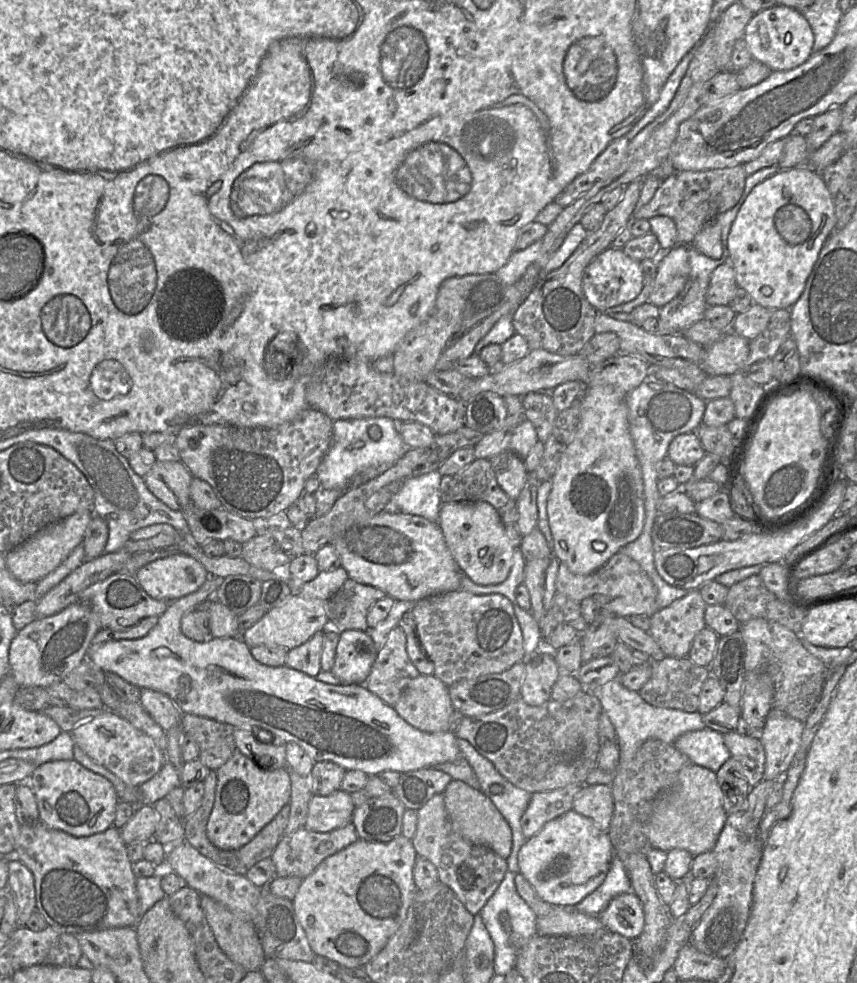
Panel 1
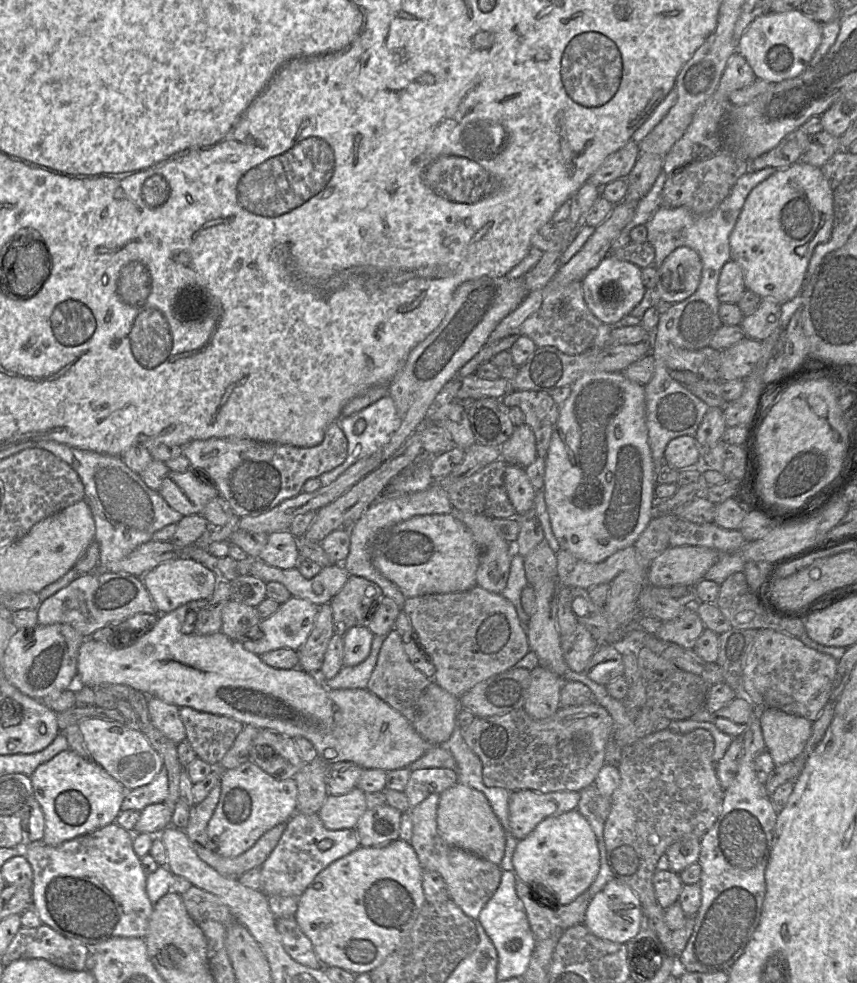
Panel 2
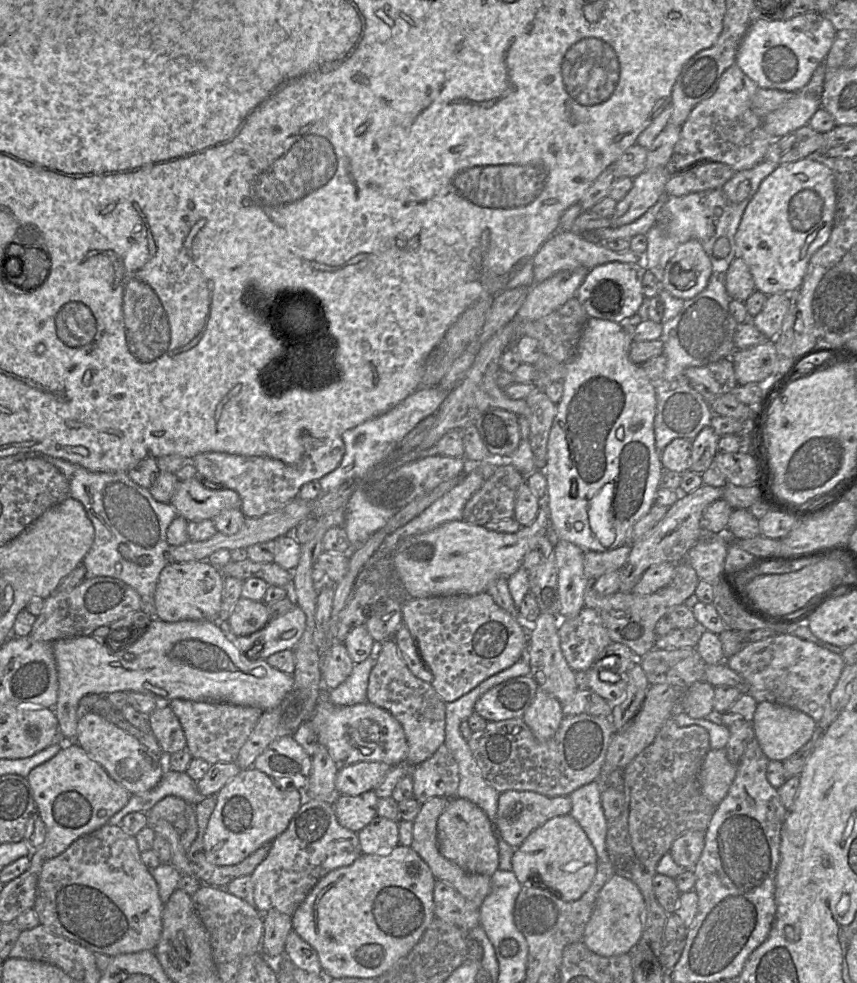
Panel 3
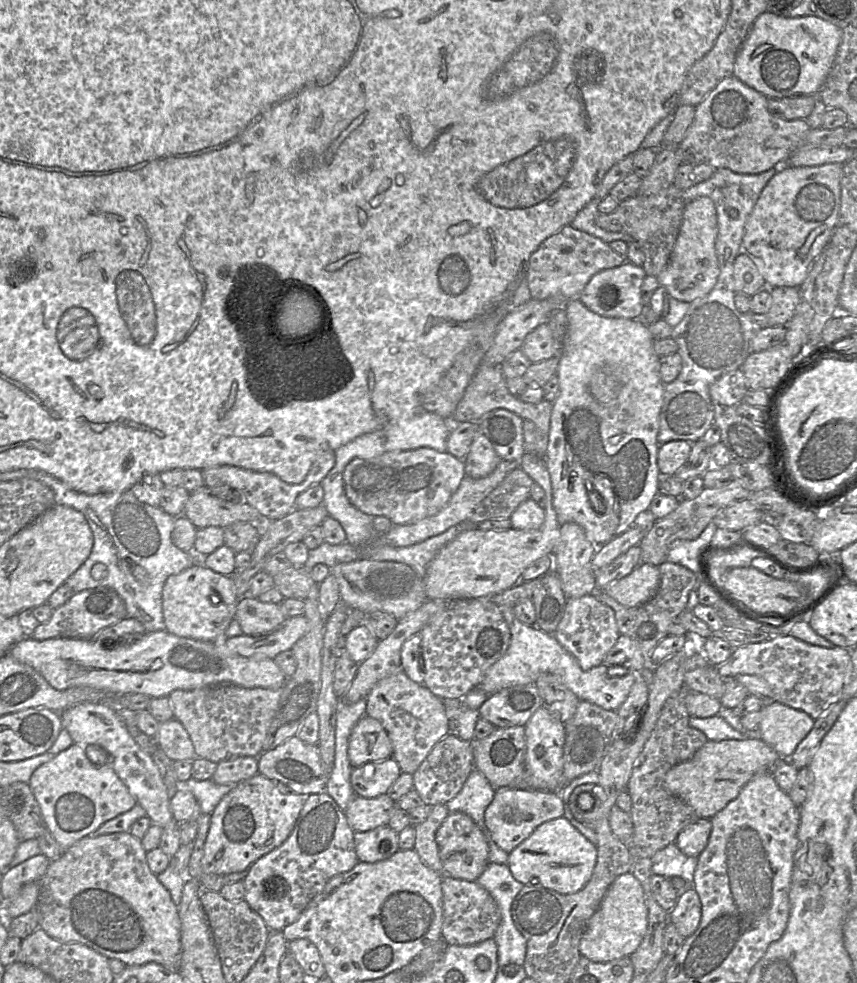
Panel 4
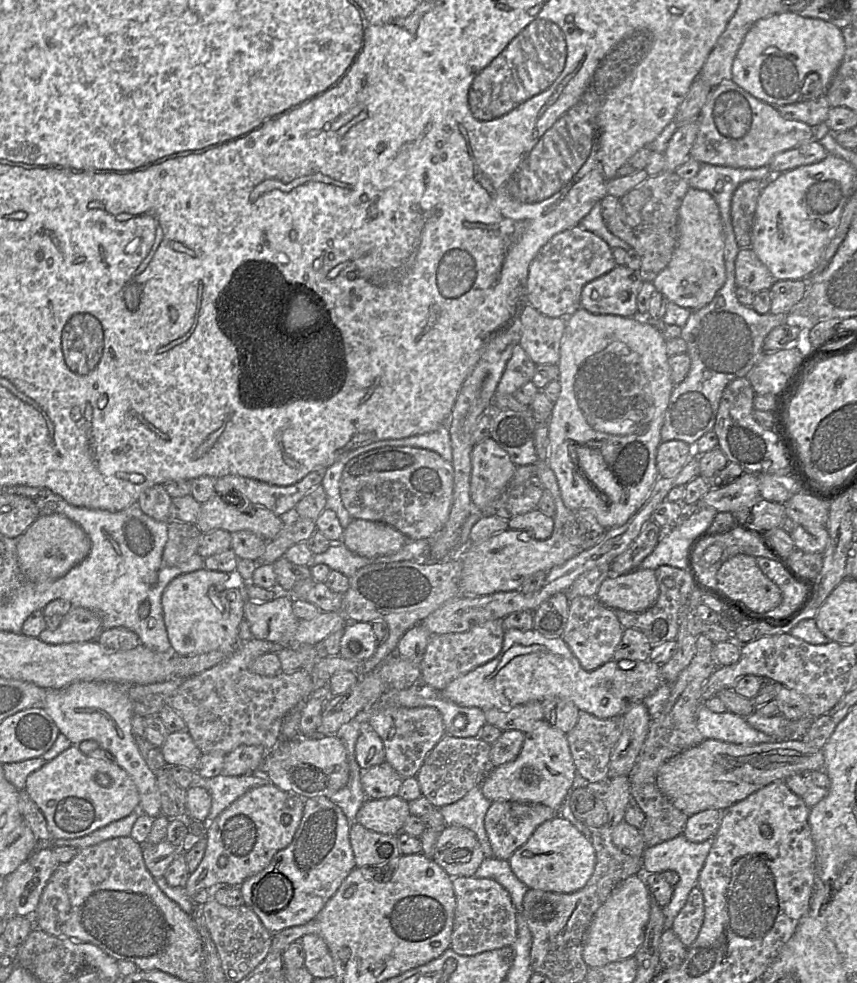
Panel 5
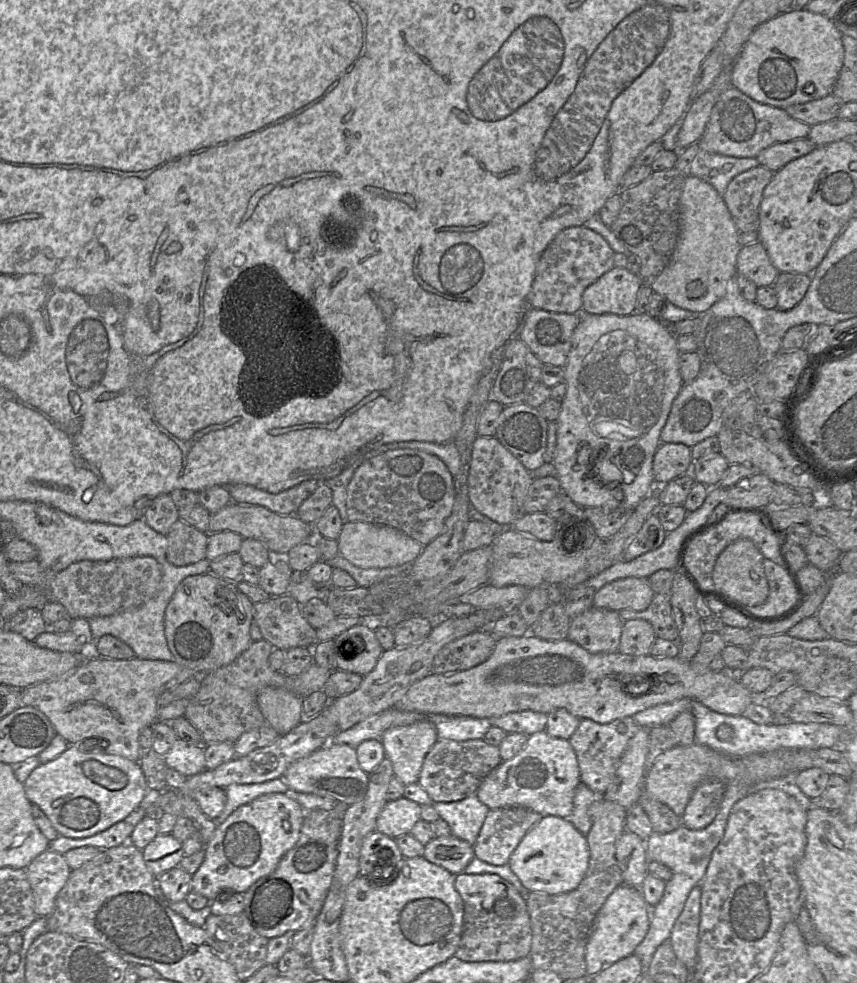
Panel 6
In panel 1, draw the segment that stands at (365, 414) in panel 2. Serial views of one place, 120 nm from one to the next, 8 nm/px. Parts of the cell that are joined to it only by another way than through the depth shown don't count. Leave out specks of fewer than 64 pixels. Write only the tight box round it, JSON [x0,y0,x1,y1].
[316,417,408,490]

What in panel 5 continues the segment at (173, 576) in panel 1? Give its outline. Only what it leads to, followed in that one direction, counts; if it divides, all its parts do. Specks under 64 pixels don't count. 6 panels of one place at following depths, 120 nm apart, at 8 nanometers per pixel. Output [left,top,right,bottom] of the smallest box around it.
[161,568,246,656]

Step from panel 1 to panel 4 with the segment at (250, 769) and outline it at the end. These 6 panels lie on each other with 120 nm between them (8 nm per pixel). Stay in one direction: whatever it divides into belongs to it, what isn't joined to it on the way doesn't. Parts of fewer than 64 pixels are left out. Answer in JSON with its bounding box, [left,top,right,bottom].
[202,773,305,874]

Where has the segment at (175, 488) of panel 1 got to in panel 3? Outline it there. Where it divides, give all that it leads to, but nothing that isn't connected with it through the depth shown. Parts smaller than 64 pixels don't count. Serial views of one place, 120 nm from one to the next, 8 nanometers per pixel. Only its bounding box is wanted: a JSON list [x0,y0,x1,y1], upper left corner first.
[170,476,241,522]

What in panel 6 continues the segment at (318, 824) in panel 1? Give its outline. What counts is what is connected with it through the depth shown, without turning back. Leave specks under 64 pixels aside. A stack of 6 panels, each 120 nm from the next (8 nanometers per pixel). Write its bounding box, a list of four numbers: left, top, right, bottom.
[376,797,422,838]

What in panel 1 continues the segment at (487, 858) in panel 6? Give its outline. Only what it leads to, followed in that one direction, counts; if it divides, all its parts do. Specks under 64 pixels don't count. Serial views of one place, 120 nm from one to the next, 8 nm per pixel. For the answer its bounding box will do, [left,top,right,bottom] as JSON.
[520,784,582,839]

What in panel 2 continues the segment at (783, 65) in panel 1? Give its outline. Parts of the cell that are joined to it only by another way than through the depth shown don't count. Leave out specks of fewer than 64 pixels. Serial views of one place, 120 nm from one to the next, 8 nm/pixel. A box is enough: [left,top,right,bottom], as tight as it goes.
[736,9,822,83]

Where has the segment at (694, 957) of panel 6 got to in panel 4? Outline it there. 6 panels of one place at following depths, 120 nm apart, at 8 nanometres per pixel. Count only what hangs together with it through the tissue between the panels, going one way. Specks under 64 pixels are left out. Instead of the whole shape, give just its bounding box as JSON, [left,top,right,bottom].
[669,888,702,938]

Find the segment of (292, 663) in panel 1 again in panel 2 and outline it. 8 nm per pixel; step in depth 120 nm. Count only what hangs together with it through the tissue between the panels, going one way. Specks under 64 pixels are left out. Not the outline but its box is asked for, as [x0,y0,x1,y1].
[297,604,333,676]

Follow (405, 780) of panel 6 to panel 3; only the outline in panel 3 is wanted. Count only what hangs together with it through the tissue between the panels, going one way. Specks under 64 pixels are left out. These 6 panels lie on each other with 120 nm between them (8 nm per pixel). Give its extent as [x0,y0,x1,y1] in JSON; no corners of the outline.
[366,638,447,767]

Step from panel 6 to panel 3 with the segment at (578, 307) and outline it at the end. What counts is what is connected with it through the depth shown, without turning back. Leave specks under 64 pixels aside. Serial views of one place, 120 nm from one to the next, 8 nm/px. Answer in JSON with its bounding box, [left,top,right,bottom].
[532,230,643,282]

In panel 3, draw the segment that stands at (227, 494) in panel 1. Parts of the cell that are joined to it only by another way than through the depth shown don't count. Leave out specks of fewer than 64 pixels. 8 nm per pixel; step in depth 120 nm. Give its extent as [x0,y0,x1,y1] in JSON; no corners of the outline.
[189,436,345,518]

